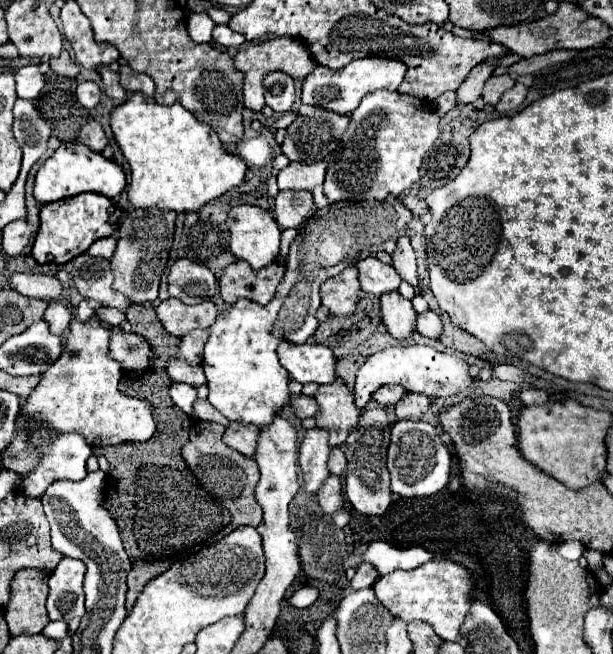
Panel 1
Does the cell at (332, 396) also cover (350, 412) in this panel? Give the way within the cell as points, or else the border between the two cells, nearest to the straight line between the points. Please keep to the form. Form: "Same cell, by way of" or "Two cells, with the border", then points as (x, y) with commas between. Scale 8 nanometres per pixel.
Same cell, by way of (335, 411)

